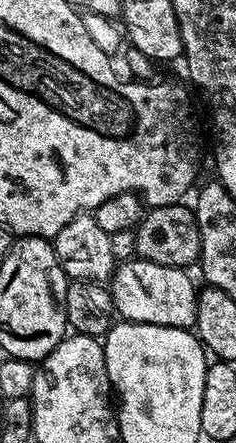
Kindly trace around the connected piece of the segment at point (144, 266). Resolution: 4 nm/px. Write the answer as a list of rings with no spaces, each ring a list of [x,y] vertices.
[[[142,259],[122,262],[112,273],[109,282],[116,314],[124,321],[136,321],[142,325],[194,330],[197,285],[191,282],[189,274],[187,269],[174,269]]]

